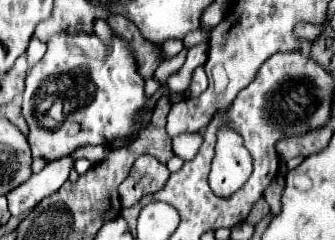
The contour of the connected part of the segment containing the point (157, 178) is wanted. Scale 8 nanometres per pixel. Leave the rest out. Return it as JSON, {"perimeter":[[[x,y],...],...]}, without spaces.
{"perimeter":[[[147,155],[139,157],[131,167],[127,179],[119,185],[121,207],[123,209],[133,207],[137,201],[141,201],[141,197],[161,191],[169,175],[171,175],[169,169],[163,163],[155,161],[155,157],[147,157]]]}

